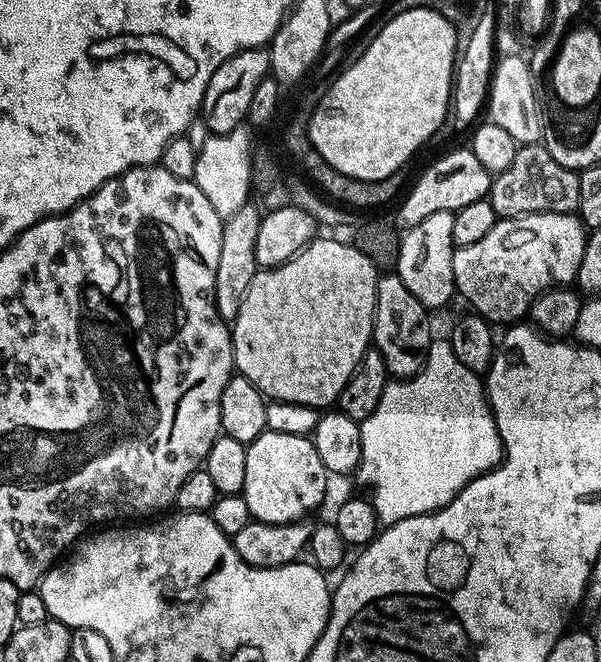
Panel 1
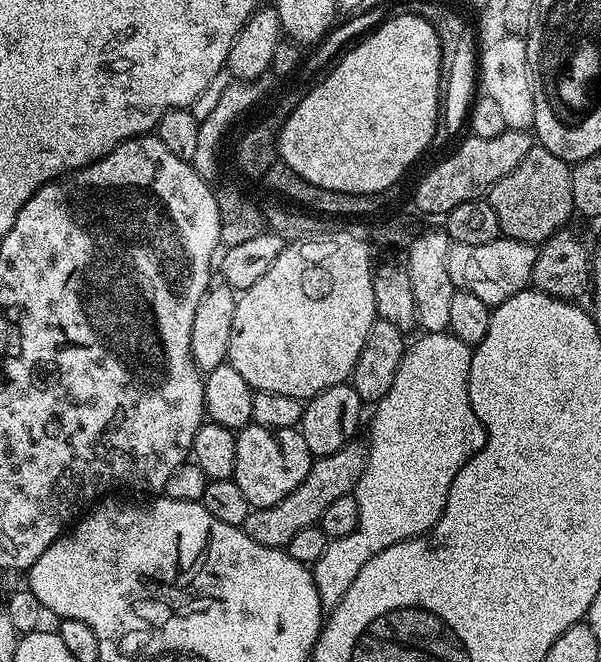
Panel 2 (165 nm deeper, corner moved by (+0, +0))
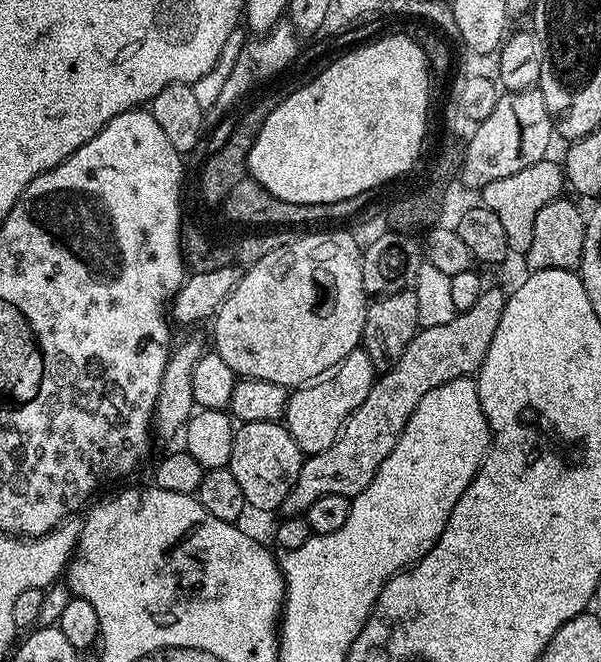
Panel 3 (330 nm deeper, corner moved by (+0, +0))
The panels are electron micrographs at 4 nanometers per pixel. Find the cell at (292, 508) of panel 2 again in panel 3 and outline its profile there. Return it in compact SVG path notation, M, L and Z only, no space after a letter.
M485 287L478 302L474 302L470 310L457 312L454 318L450 318L450 322L446 322L446 326L420 328L410 342L410 346L402 350L402 358L398 358L398 362L394 362L394 366L387 372L377 375L370 394L366 394L366 402L362 402L362 406L354 410L352 417L340 429L339 438L326 450L305 459L302 470L298 470L298 478L290 494L286 494L282 506L278 509L279 515L281 517L303 516L315 500L326 494L342 494L351 498L357 496L362 490L366 490L366 486L370 486L370 482L378 474L378 466L382 466L390 450L394 450L398 438L404 433L410 414L414 414L414 406L422 402L424 395L446 382L454 382L463 376L471 377L480 371L482 362L486 358L486 350L490 350L490 341L494 339L494 330L498 330L498 321L502 319L505 299L505 289Z

